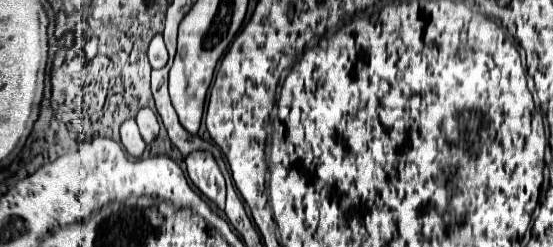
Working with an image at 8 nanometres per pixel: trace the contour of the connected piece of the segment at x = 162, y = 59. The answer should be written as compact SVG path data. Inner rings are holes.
M154 35L154 39L150 41L150 47L148 47L148 61L152 65L152 69L162 69L166 63L168 63L169 55L164 47L164 41L162 41L162 35Z

